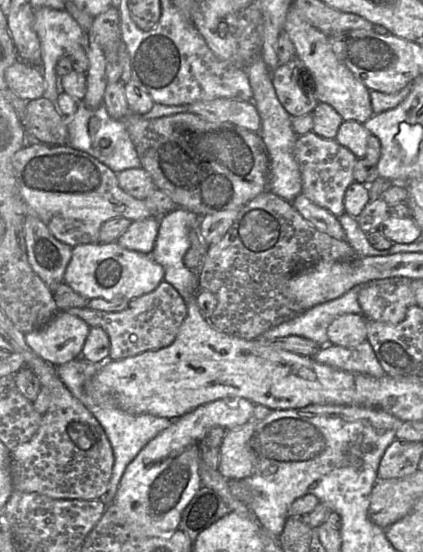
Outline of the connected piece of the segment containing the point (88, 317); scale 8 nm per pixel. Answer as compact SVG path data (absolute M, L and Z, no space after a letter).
M162 281L153 291L130 300L126 309L108 312L89 307L64 309L83 319L90 327L103 328L110 338L110 360L119 360L148 350L157 350L173 343L187 316L187 305L179 292Z

